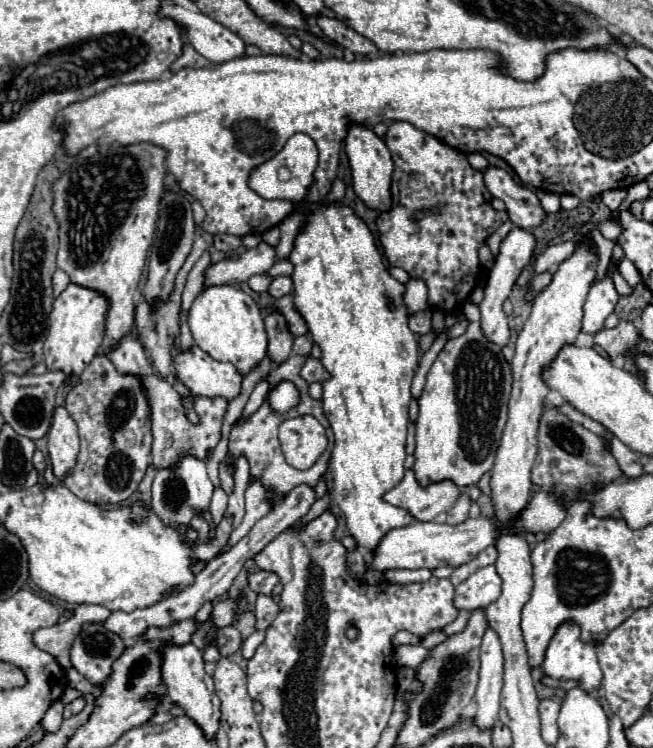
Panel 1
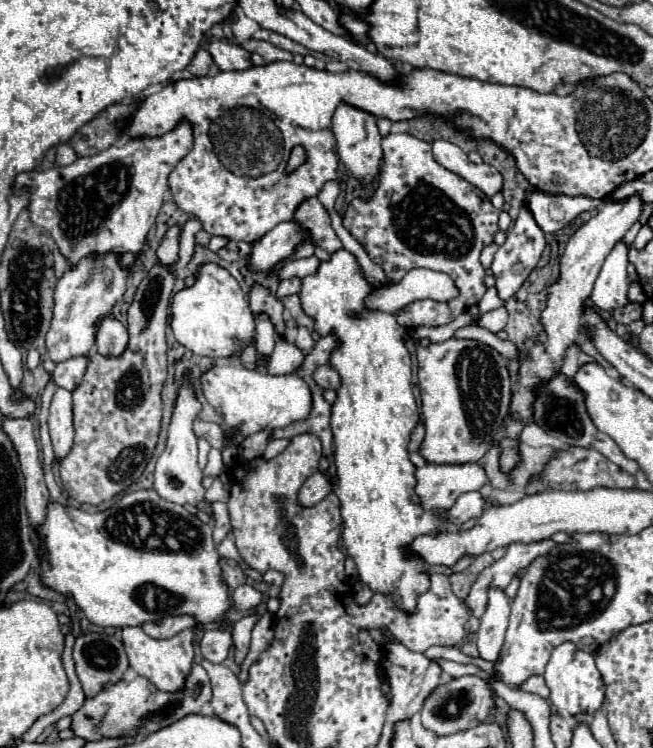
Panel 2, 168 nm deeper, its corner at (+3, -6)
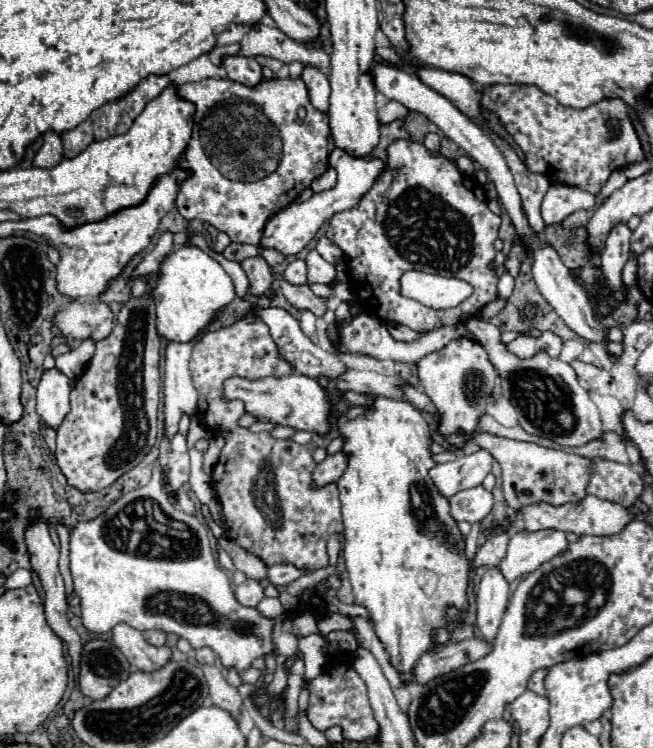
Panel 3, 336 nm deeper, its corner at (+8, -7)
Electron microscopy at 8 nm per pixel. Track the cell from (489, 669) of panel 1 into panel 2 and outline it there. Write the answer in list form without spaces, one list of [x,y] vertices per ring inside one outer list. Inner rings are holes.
[[[489,589],[487,609],[481,617],[481,625],[477,631],[477,647],[483,659],[497,661],[499,651],[503,647],[507,621],[509,621],[509,605],[511,599],[505,595],[503,589]]]

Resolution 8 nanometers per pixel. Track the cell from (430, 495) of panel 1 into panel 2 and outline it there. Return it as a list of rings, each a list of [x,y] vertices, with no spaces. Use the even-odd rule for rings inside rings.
[[[429,463],[427,467],[417,469],[417,487],[415,493],[421,497],[421,505],[425,509],[451,509],[459,495],[467,491],[481,489],[489,479],[485,469],[479,463],[465,463],[465,465],[437,465]]]

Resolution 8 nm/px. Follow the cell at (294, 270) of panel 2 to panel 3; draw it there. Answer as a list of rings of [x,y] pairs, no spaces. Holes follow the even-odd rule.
[[[310,250],[308,256],[304,258],[308,264],[308,282],[318,282],[318,284],[330,284],[336,276],[334,264],[326,262],[316,250]]]

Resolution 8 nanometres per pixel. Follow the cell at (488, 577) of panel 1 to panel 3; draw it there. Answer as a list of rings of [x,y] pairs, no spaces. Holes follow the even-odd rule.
[[[540,530],[536,534],[516,532],[508,542],[508,552],[500,560],[498,568],[508,582],[530,574],[568,546],[564,532]]]

